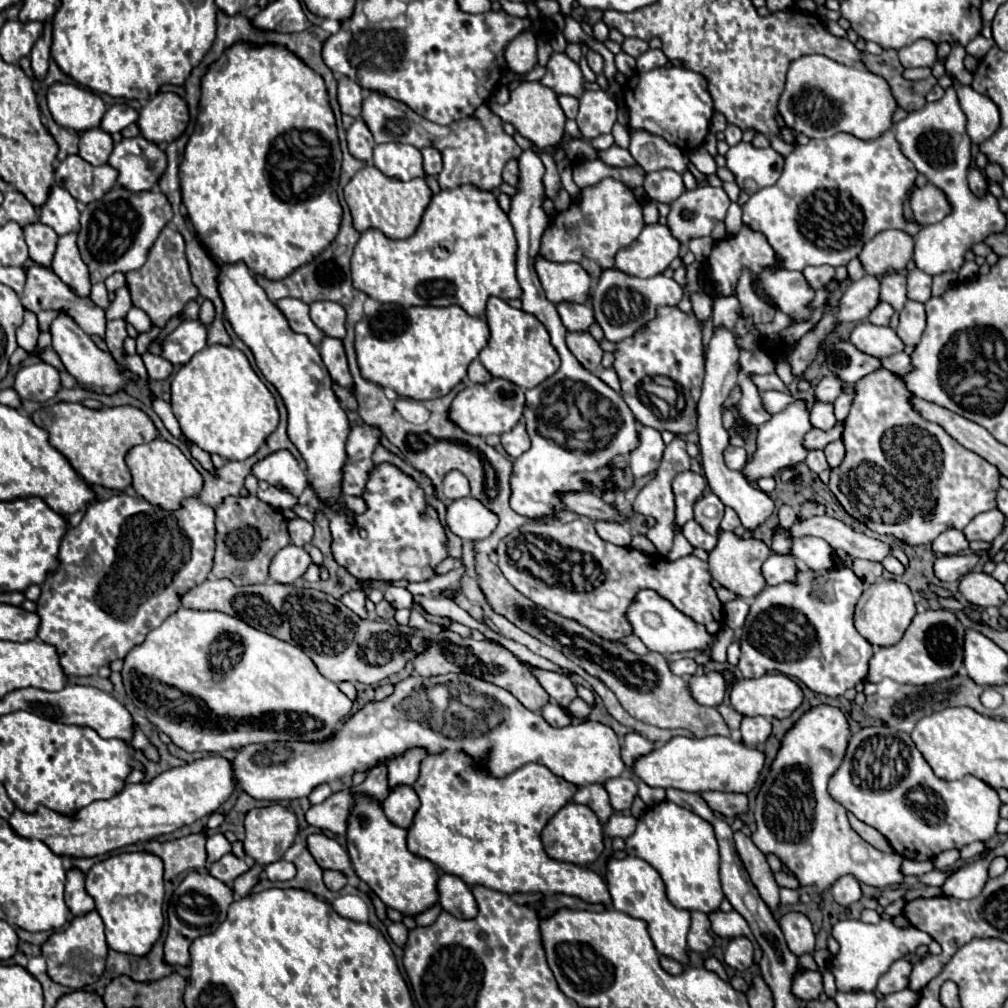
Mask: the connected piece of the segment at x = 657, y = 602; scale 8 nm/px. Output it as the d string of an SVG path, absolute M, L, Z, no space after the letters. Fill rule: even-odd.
M638 590L634 600L630 602L626 610L626 620L632 626L632 634L638 636L648 650L660 652L660 654L674 654L674 652L694 652L700 648L706 648L716 642L716 636L708 634L702 624L696 624L690 616L682 614L678 608L672 606L670 600L662 598L654 590Z

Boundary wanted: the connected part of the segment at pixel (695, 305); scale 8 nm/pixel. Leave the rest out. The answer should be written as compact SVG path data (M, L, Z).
M696 292L696 294L692 294L692 310L696 312L696 316L702 320L702 324L706 324L706 320L708 320L708 316L710 316L710 306L712 306L712 300L706 296L706 294L702 294L702 292Z

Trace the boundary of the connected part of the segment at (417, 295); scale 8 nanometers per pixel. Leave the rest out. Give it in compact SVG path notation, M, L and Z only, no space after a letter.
M470 184L452 192L442 190L432 196L418 230L410 238L392 240L376 228L368 228L360 236L350 258L352 286L382 304L392 302L404 308L458 304L470 316L484 316L486 300L490 296L498 296L502 300L520 298L520 284L516 280L516 248L512 224L500 210L494 192L480 192Z

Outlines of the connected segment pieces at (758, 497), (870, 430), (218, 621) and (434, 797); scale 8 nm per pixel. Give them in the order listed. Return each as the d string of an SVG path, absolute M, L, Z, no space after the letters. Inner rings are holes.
M716 328L714 336L708 344L708 356L706 356L706 376L702 384L702 396L698 402L698 436L700 436L700 454L702 454L702 468L704 476L708 480L708 486L712 492L722 500L724 506L730 506L736 510L740 516L744 528L754 530L758 524L762 524L772 512L774 512L774 502L770 500L768 494L762 490L754 488L740 476L740 472L732 472L726 468L722 460L722 452L728 446L728 430L722 426L722 404L728 398L730 390L736 386L736 362L738 362L738 346L736 346L736 336L728 328Z
M878 368L858 382L846 384L844 392L854 394L842 432L846 456L840 466L830 470L828 488L852 518L860 520L876 534L892 534L898 540L916 546L930 544L948 528L962 530L976 514L996 508L996 492L1000 488L998 468L958 444L940 424L922 418L910 402L914 394L900 376L886 368Z
M180 608L124 658L122 678L128 698L186 752L224 752L274 740L324 740L352 712L352 700L318 672L302 648L254 630L224 612ZM284 714L286 722L280 722Z
M442 752L440 756L426 756L422 760L420 778L412 786L420 798L420 810L408 830L408 848L412 854L430 860L444 874L464 880L468 886L486 886L504 894L568 894L590 904L610 906L612 898L604 880L582 866L552 860L540 842L540 832L546 822L566 806L576 794L578 786L560 780L540 764L526 764L506 778L488 778L484 772L472 768L468 756L462 752Z

